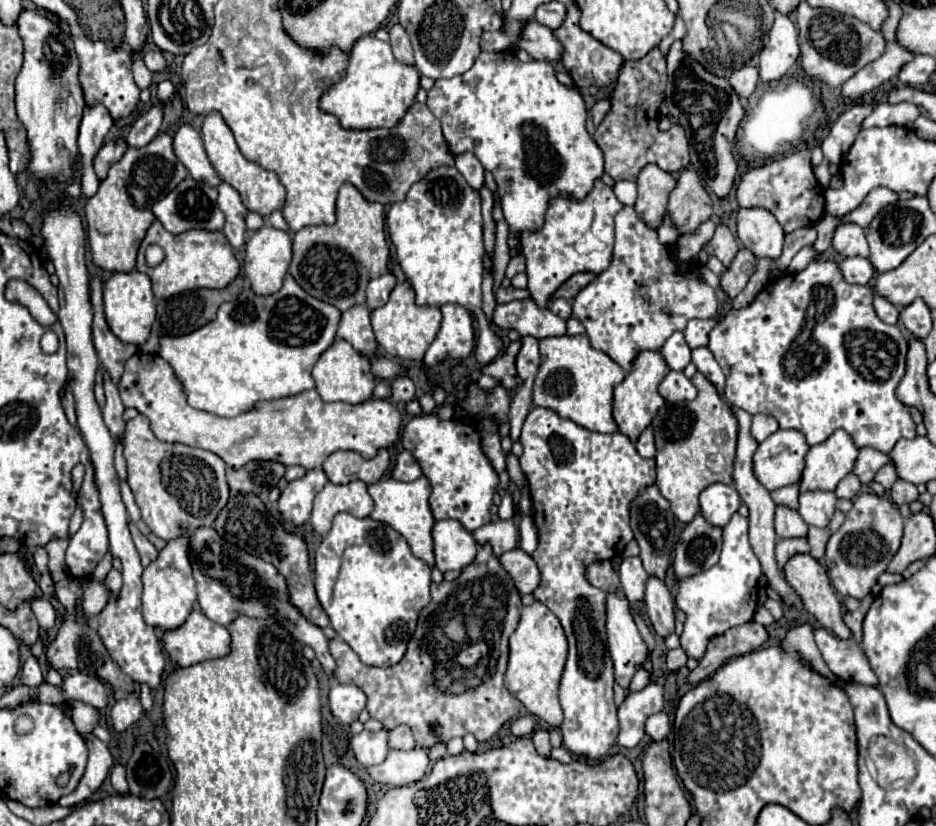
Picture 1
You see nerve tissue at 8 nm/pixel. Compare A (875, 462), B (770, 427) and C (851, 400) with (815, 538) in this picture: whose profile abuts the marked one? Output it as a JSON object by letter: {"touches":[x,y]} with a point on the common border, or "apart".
{"A":"apart","B":"apart","C":"apart"}

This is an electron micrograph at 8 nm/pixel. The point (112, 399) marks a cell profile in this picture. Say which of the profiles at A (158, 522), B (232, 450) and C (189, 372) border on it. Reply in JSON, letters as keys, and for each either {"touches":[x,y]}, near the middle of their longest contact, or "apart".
{"A":{"touches":[124,432]},"B":{"touches":[119,396]},"C":"apart"}

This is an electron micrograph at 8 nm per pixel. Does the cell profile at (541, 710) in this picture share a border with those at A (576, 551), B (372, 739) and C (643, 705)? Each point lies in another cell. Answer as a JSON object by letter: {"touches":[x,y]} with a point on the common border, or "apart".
{"A":{"touches":[566,655]},"B":"apart","C":"apart"}

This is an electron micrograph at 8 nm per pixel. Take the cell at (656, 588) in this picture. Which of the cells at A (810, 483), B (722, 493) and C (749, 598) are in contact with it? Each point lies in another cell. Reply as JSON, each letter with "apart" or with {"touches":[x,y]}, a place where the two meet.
{"A":"apart","B":"apart","C":{"touches":[674,599]}}

